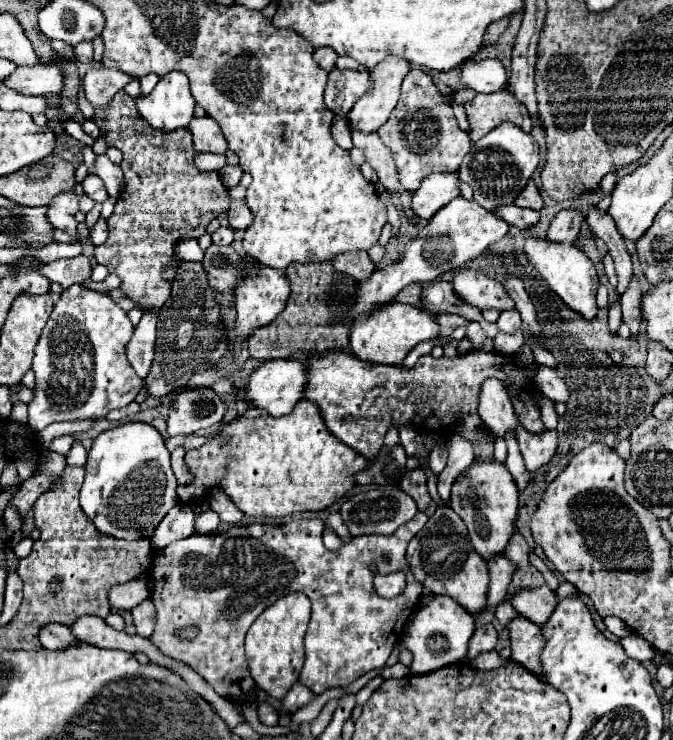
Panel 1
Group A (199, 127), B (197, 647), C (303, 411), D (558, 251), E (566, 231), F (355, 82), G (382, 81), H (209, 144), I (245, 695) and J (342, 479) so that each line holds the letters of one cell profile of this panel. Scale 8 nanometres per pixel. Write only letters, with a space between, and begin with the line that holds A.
A H
B I
C J
D
E
F
G

